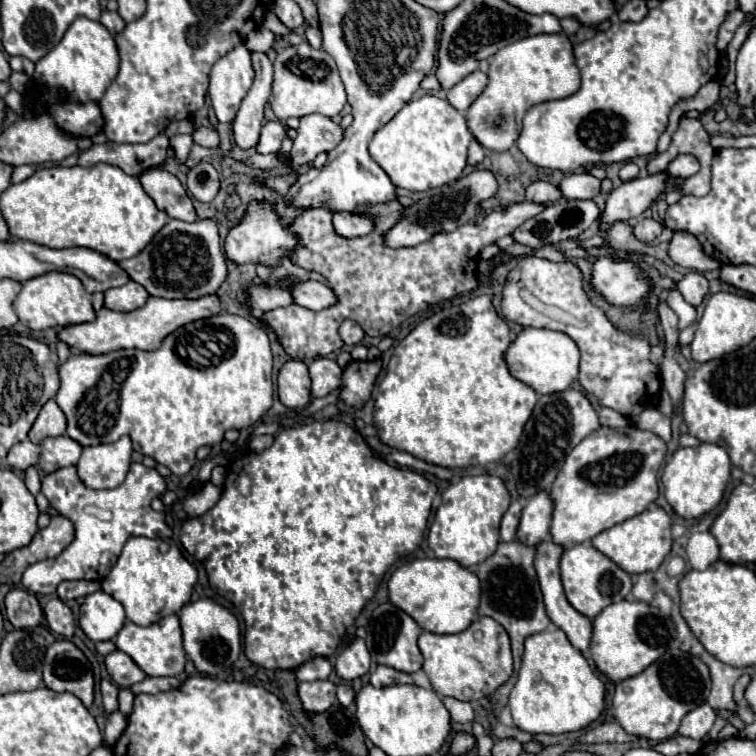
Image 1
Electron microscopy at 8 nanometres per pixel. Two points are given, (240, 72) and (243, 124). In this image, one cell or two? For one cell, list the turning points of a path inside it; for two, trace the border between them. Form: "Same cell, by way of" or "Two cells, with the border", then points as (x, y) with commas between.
Two cells, with the border (230, 125), (234, 122), (240, 105), (254, 82), (255, 71), (252, 67), (251, 52)

